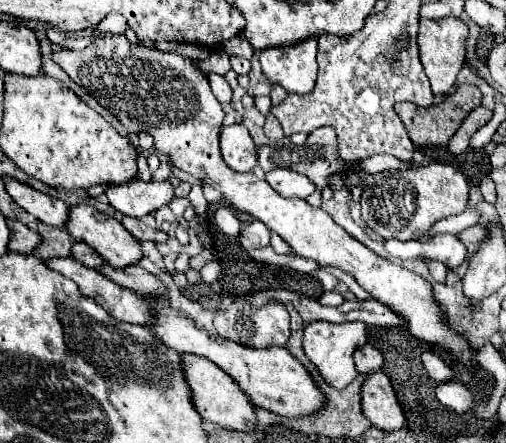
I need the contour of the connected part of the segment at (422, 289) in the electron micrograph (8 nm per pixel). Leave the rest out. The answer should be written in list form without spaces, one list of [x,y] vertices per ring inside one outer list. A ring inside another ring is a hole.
[[[101,34],[97,36],[87,48],[83,50],[59,50],[51,54],[53,62],[57,62],[67,74],[69,78],[79,84],[81,88],[85,88],[93,98],[97,98],[103,108],[111,110],[113,116],[127,128],[129,134],[139,134],[139,132],[149,132],[155,140],[155,150],[169,156],[171,164],[187,174],[191,174],[193,178],[197,178],[203,184],[213,186],[215,190],[219,190],[237,210],[251,214],[253,218],[261,220],[267,224],[269,230],[277,232],[291,248],[297,256],[303,258],[313,258],[317,260],[321,266],[335,266],[347,274],[351,274],[361,288],[365,288],[367,292],[373,294],[375,300],[391,306],[397,314],[401,314],[407,320],[409,332],[425,342],[431,344],[441,344],[447,352],[451,352],[455,356],[457,362],[473,368],[477,366],[475,358],[473,358],[473,350],[467,346],[465,338],[459,334],[453,334],[447,328],[447,318],[443,308],[435,302],[433,292],[431,292],[431,284],[427,280],[423,280],[421,276],[401,268],[399,264],[393,264],[381,256],[377,256],[375,252],[371,252],[367,246],[363,246],[361,242],[357,242],[353,236],[349,236],[339,224],[333,222],[333,218],[327,216],[325,210],[311,206],[307,200],[295,200],[295,198],[283,198],[281,194],[277,194],[265,180],[259,180],[253,172],[247,174],[239,174],[233,172],[221,158],[219,154],[219,130],[223,124],[223,108],[217,102],[217,98],[211,92],[207,74],[203,74],[195,60],[181,56],[177,52],[161,52],[155,48],[141,48],[137,44],[131,44],[125,34]]]

